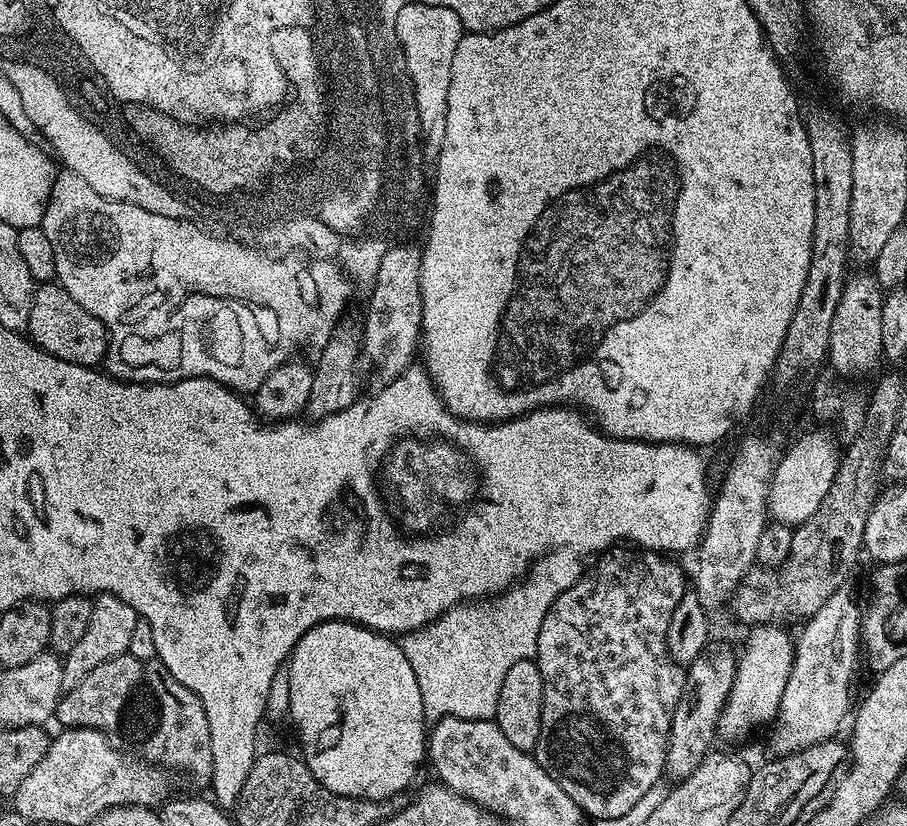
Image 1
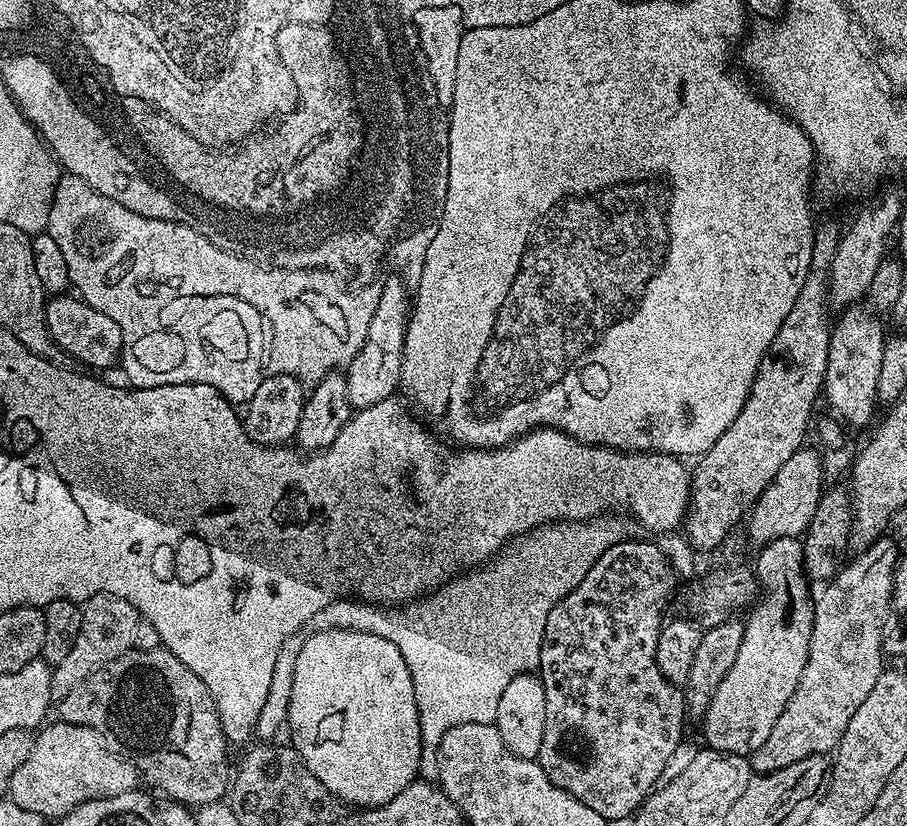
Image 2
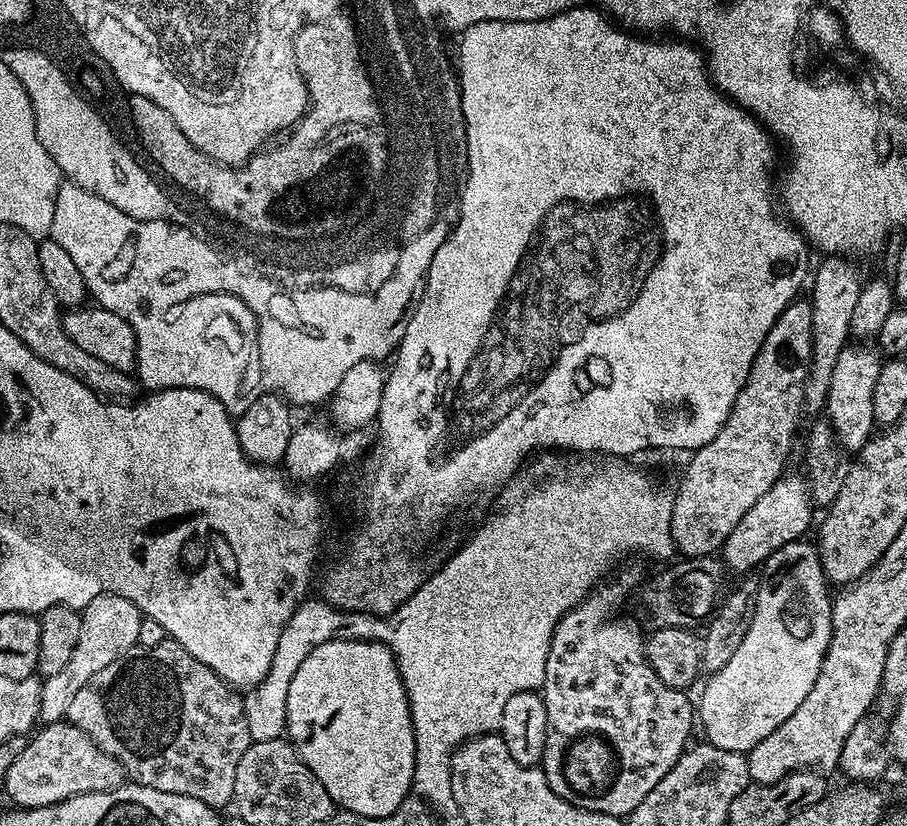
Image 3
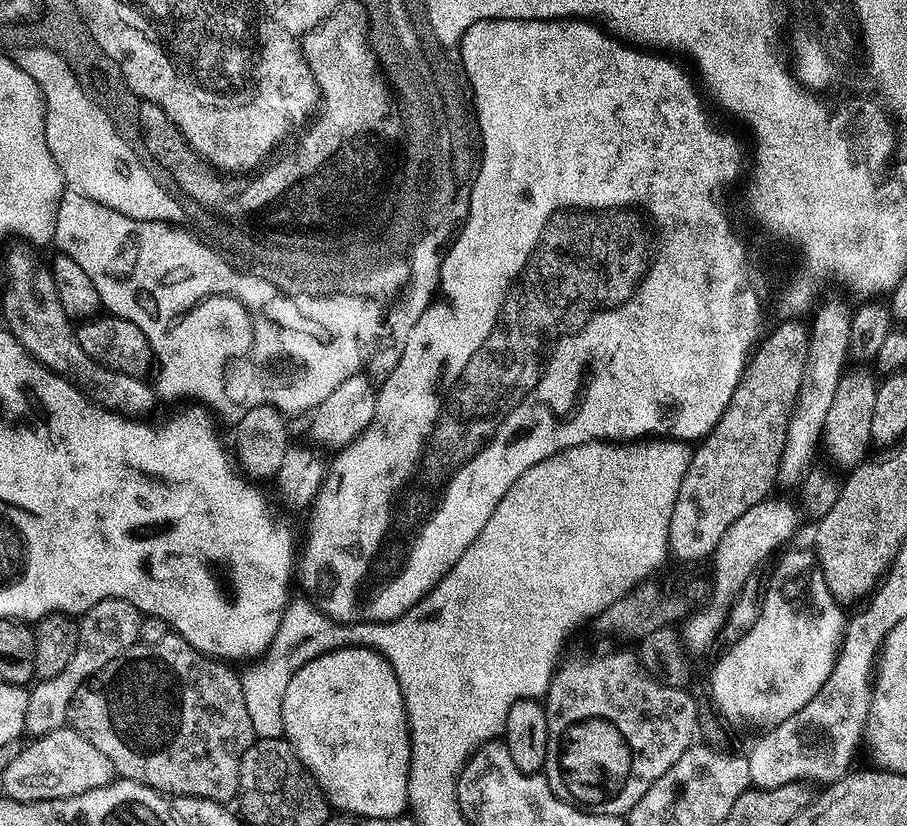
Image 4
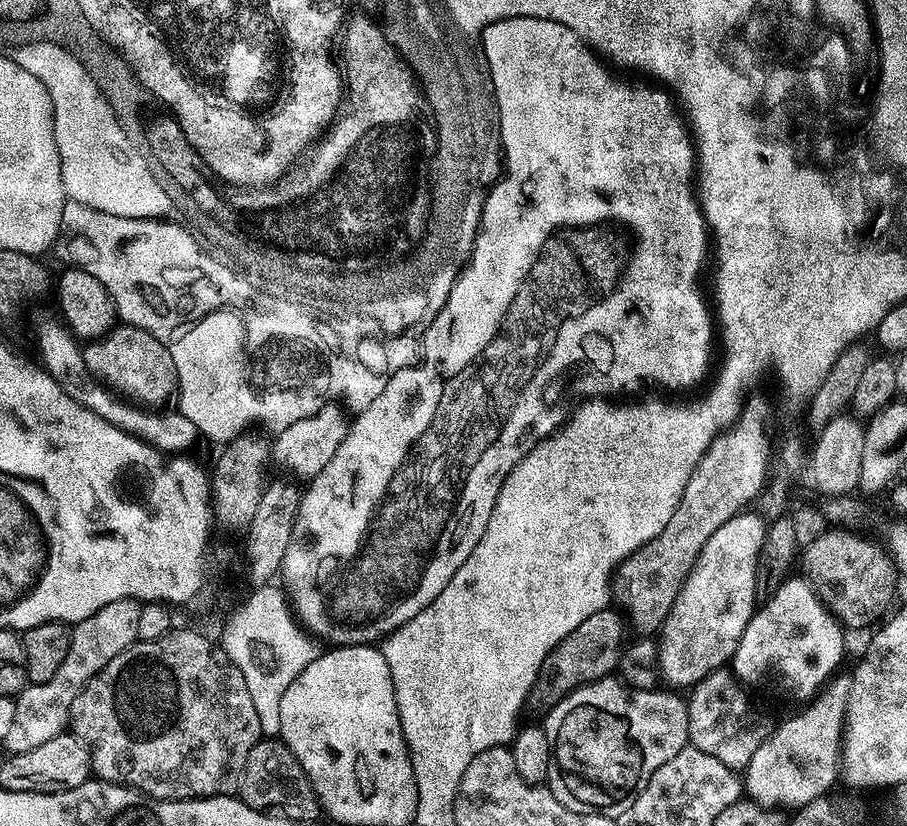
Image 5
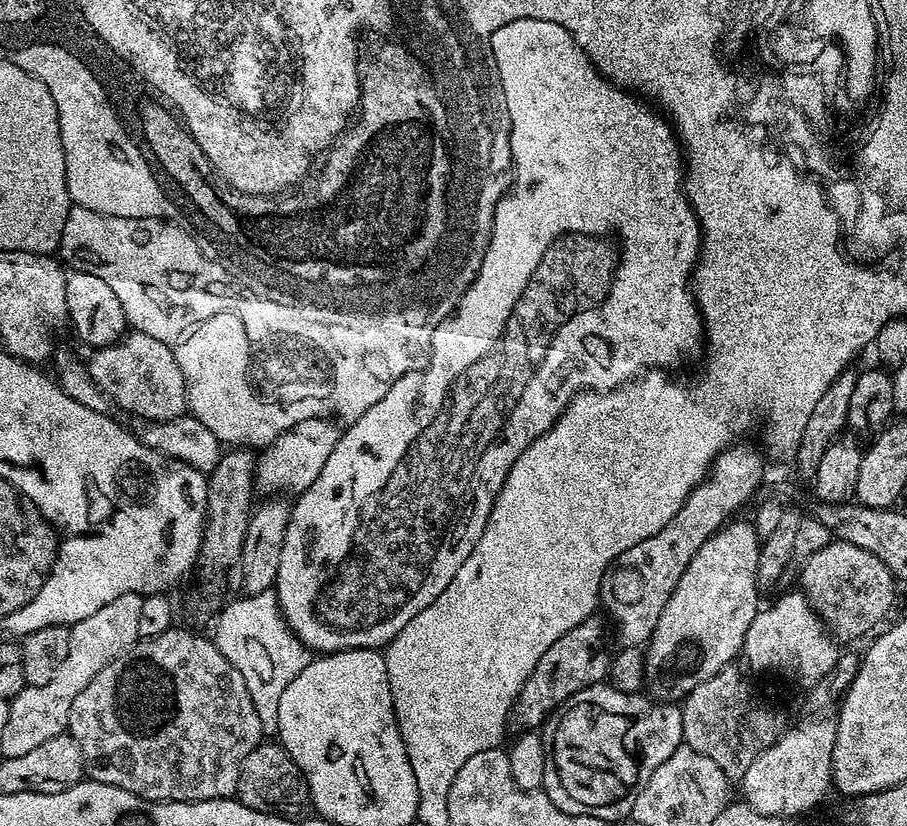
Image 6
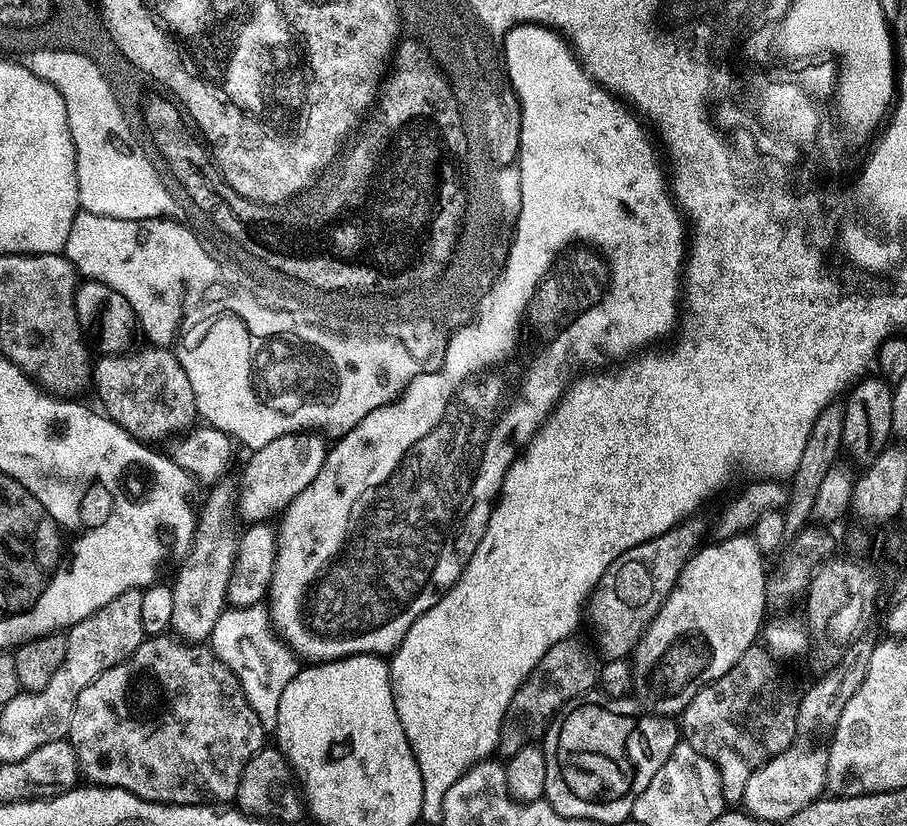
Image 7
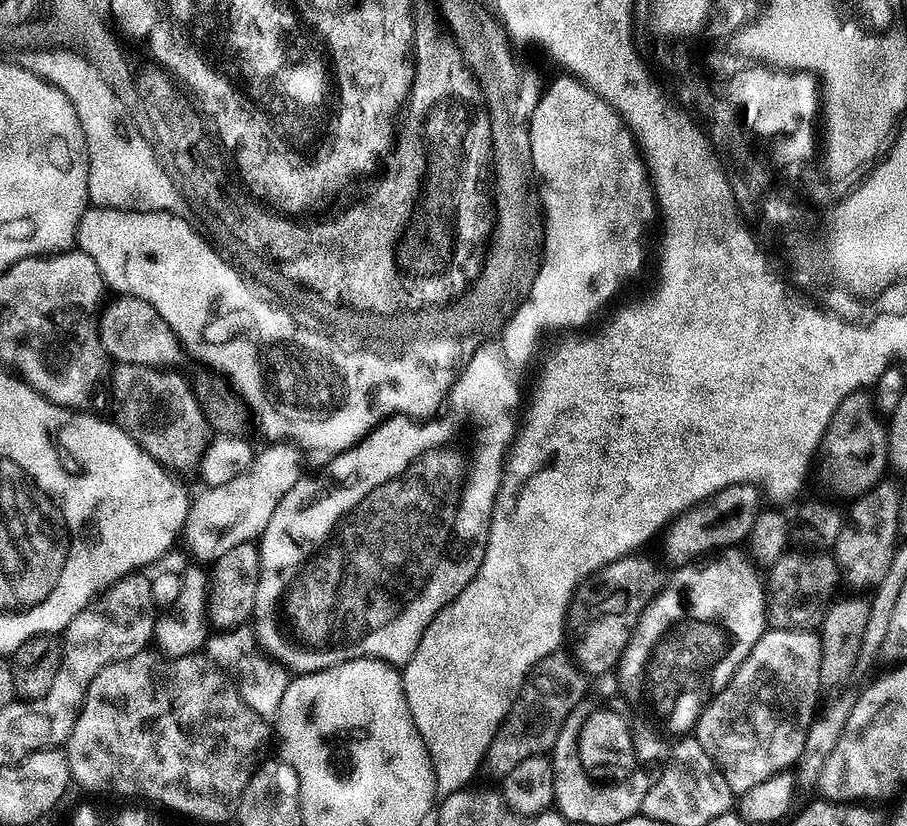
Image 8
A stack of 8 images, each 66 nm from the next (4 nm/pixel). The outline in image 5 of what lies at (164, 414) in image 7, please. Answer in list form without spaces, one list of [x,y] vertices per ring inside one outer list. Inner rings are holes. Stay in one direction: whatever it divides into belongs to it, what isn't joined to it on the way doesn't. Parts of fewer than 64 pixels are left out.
[[[120,322],[99,340],[85,343],[82,351],[86,366],[96,379],[127,397],[148,406],[159,405],[159,400],[173,399],[176,390],[174,360],[170,358],[168,345],[158,342],[154,334],[133,324]]]

